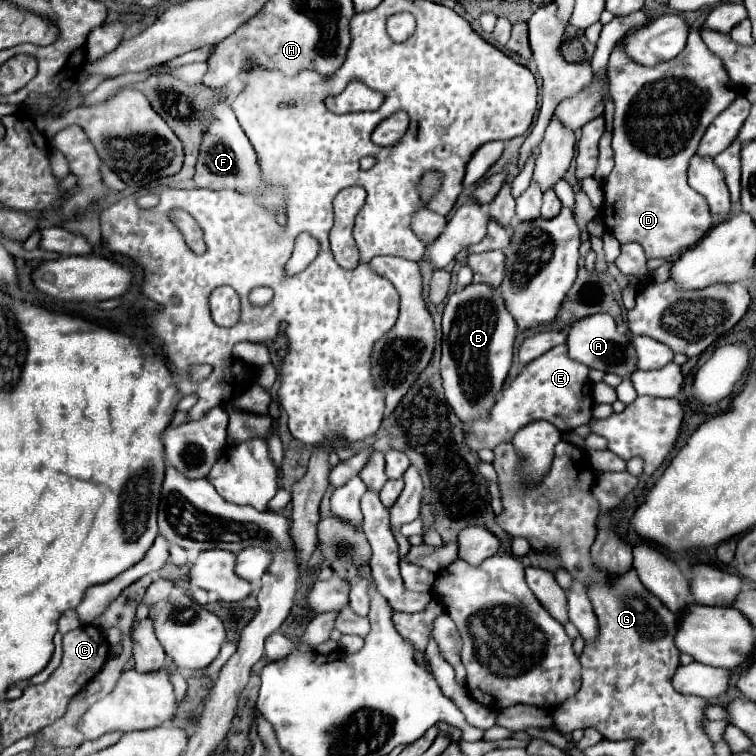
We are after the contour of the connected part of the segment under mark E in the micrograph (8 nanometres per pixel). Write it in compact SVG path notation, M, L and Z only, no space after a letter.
M566 344L554 346L552 350L524 366L524 370L510 382L510 386L502 390L488 418L478 418L476 422L462 424L464 442L474 452L482 448L494 450L498 444L510 442L520 428L536 420L552 422L560 432L568 432L582 424L588 424L592 418L590 410L594 406L588 370L588 366L568 358Z

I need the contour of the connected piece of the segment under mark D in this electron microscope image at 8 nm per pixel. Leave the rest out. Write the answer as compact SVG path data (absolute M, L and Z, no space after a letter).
M692 30L688 34L688 44L678 58L654 68L638 66L632 60L628 62L628 58L624 56L626 54L622 52L622 48L616 46L608 62L610 96L616 106L616 136L612 138L616 166L602 184L604 206L600 206L600 218L606 230L610 230L620 244L638 242L644 246L648 258L672 258L688 250L688 246L694 246L694 242L700 242L700 238L704 238L704 234L708 234L708 230L712 228L708 202L704 202L704 196L688 186L686 170L708 124L722 110L726 110L734 102L734 98L742 96L744 88L736 86L728 78L720 58L716 58L704 46L698 30Z

